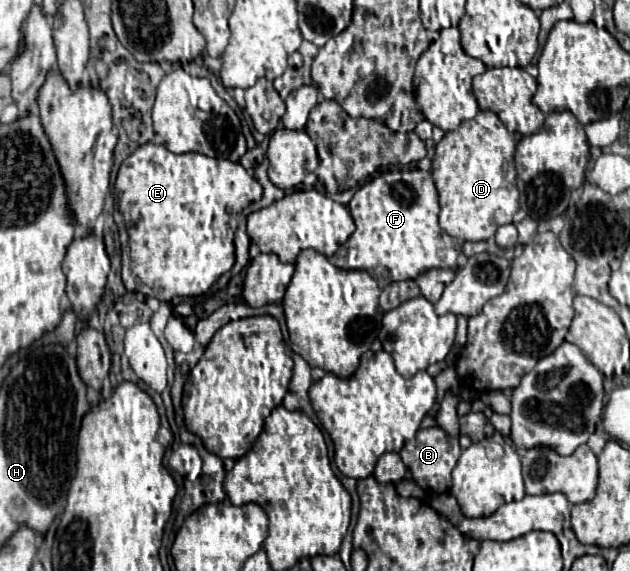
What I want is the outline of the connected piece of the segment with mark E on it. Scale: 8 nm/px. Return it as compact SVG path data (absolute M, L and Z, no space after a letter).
M145 143L137 147L123 163L115 181L115 223L121 241L121 275L129 291L171 301L173 297L203 295L235 263L231 219L249 203L259 201L261 185L239 163L211 159L201 153L175 155L165 145Z

